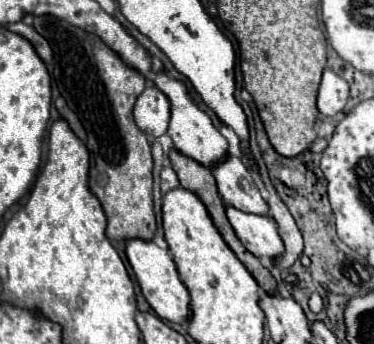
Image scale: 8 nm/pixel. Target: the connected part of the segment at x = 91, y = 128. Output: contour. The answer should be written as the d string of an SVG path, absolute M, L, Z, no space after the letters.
M38 16L34 18L34 30L48 40L54 52L54 80L58 82L58 90L70 110L76 112L78 120L82 122L88 140L86 148L90 152L90 158L94 162L92 172L106 172L108 174L108 184L104 188L96 186L94 180L90 180L90 190L92 194L100 200L102 210L106 214L108 226L106 226L106 236L110 240L128 240L128 238L142 238L142 240L152 240L156 232L156 220L154 220L153 210L153 159L150 154L150 144L146 140L146 134L136 126L132 118L132 108L140 92L146 88L144 76L132 68L128 68L118 54L114 54L96 34L90 34L82 28L76 28L68 22L62 22L54 16Z

